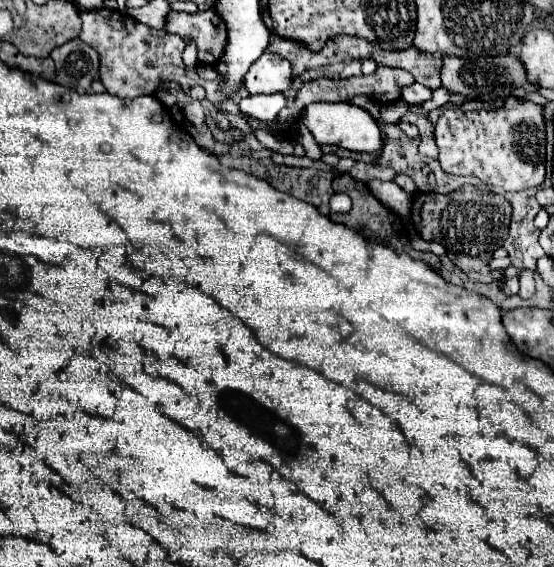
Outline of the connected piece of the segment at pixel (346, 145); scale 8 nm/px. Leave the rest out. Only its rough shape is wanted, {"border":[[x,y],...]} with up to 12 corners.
{"border":[[317,101],[301,115],[319,145],[379,151],[373,115],[351,101]]}

